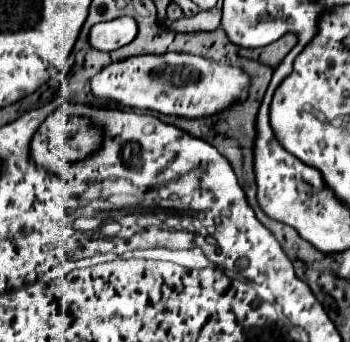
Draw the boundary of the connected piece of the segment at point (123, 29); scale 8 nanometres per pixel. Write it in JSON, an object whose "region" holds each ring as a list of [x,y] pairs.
{"region":[[[129,16],[95,24],[89,32],[89,44],[95,50],[111,52],[129,44],[137,36],[137,22]]]}

